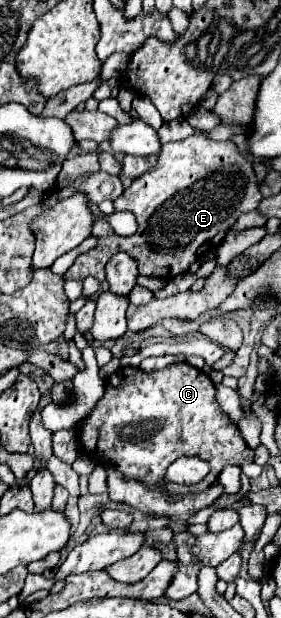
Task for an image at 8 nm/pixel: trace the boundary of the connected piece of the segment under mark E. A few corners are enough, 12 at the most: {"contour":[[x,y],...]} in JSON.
{"contour":[[233,142],[163,144],[115,210],[137,218],[65,280],[105,280],[117,252],[163,280],[219,246],[261,200]]}

